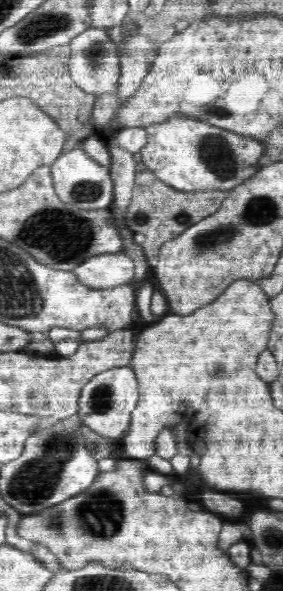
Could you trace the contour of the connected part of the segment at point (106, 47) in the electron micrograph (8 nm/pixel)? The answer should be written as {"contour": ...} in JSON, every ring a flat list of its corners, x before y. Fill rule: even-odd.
{"contour":[[92,27,73,37,69,43,70,55,68,71,75,85,86,92,97,95,116,92,119,89,120,53,118,46,111,41,107,30]]}

